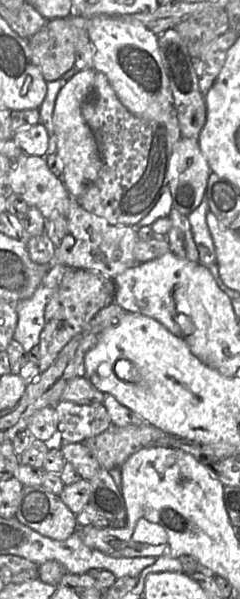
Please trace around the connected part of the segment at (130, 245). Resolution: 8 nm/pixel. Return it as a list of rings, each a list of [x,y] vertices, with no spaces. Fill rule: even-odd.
[[[73,197],[67,216],[67,229],[67,234],[75,238],[75,243],[71,247],[55,248],[53,257],[46,264],[47,272],[56,265],[64,265],[97,271],[113,279],[126,269],[142,263],[134,260],[134,247],[139,241],[138,227],[111,225],[106,219],[86,211]]]

